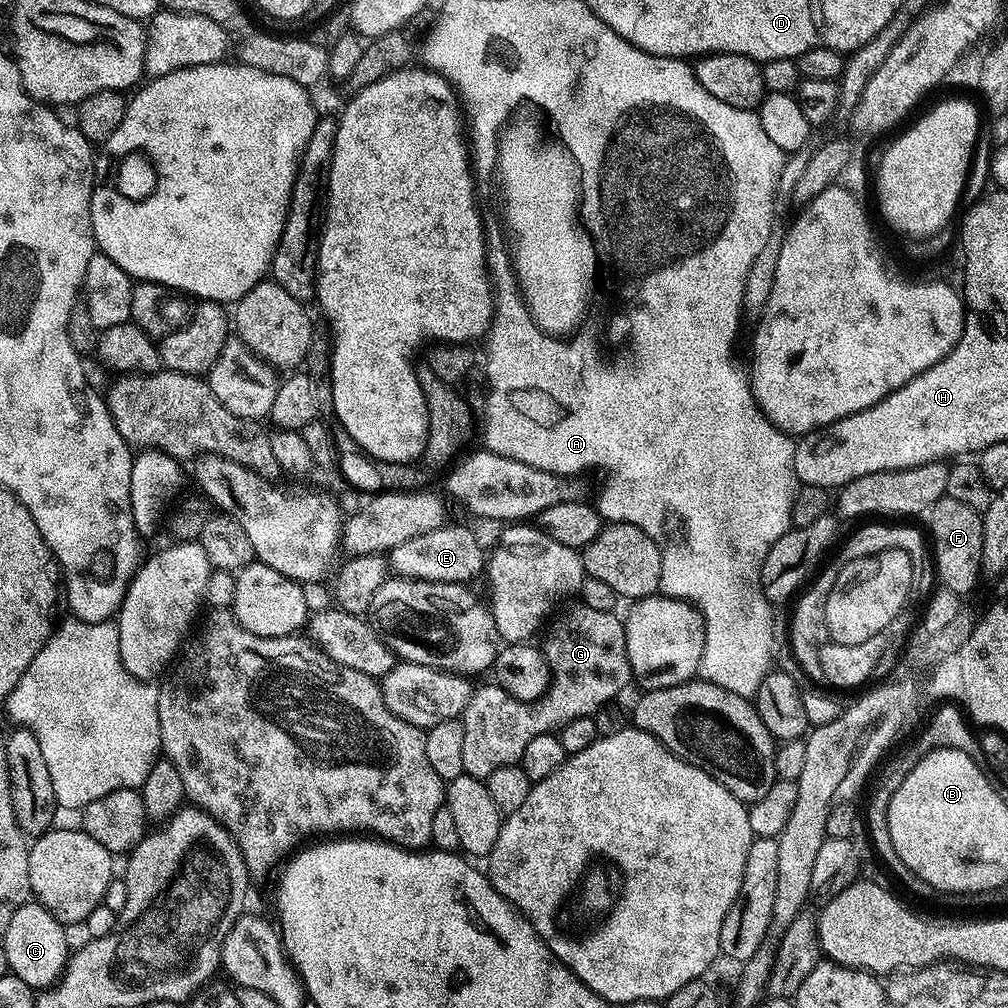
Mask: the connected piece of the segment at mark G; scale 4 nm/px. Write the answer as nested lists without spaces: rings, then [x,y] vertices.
[[[578,606],[565,616],[558,616],[551,621],[552,629],[542,643],[550,673],[550,683],[542,698],[522,702],[495,682],[473,691],[462,717],[465,776],[487,781],[494,770],[519,764],[522,750],[526,750],[526,745],[538,738],[538,734],[556,734],[574,719],[595,717],[603,704],[610,703],[628,683],[633,683],[624,620],[618,618],[615,611]]]

